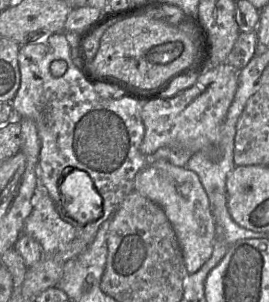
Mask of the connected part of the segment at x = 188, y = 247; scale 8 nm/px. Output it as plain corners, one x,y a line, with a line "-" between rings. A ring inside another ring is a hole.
149,160
137,174
134,187
163,208
175,230
188,273
197,272
212,255
217,230
210,200
198,175
167,160

